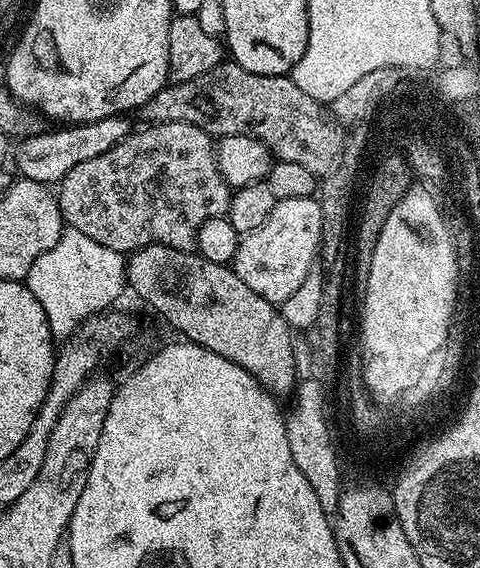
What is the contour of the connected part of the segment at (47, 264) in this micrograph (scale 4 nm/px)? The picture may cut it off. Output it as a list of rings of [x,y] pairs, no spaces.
[[[68,227],[57,242],[29,270],[25,278],[27,289],[41,302],[49,330],[56,341],[62,342],[76,332],[90,316],[98,316],[110,309],[111,304],[127,284],[127,265],[124,253],[109,250],[101,242],[93,242],[81,230]]]

